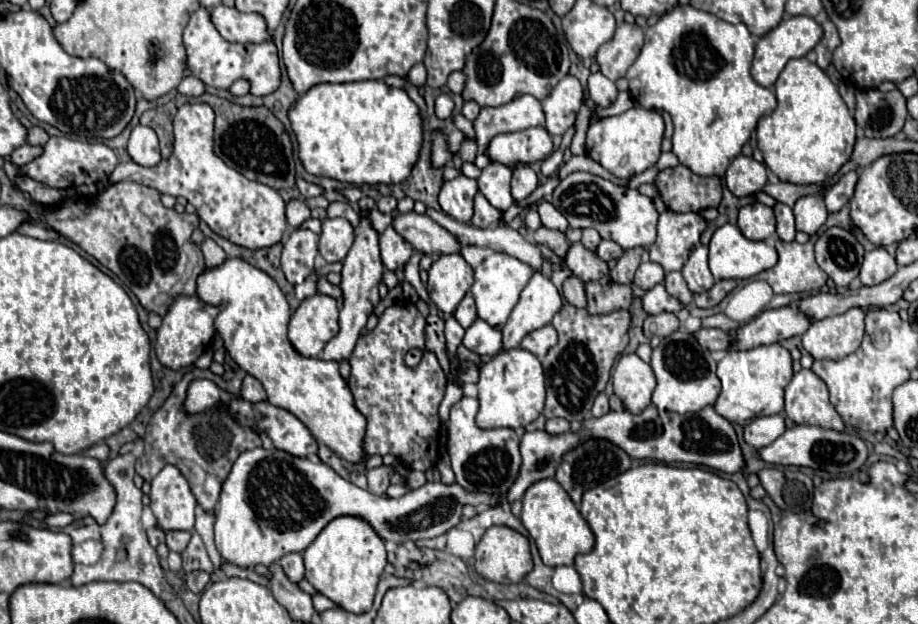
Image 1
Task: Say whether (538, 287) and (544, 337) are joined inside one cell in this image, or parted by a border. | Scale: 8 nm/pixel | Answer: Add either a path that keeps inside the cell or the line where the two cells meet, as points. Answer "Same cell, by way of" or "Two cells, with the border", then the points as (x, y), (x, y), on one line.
Two cells, with the border (520, 347), (521, 340), (529, 332), (552, 323)

